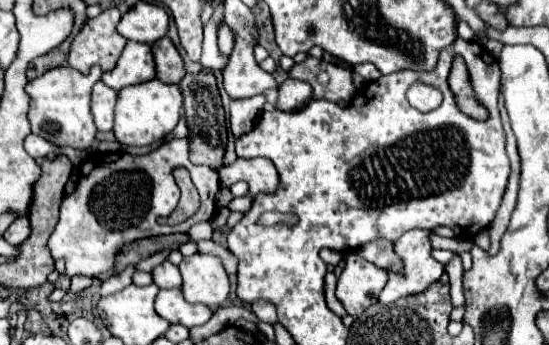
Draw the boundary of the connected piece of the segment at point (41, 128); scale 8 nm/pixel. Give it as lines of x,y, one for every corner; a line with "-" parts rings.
94,65
88,75
72,67
56,67
30,81
26,85
26,93
30,95
28,121
32,125
32,133
58,147
74,147
80,151
90,149
98,131
90,113
90,91
100,77
102,69
98,65

